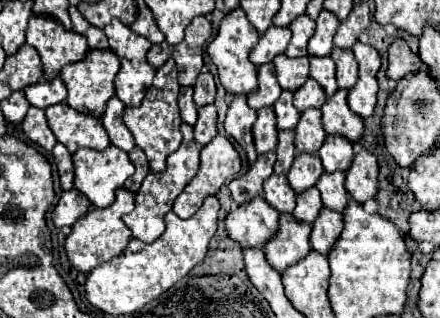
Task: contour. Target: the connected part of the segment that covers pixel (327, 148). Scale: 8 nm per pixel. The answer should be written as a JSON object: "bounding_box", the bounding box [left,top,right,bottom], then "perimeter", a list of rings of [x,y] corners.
{"bounding_box":[319,136,353,172],"perimeter":[[[327,136],[325,144],[319,150],[319,158],[323,162],[325,172],[347,172],[353,162],[353,146],[341,136]]]}

